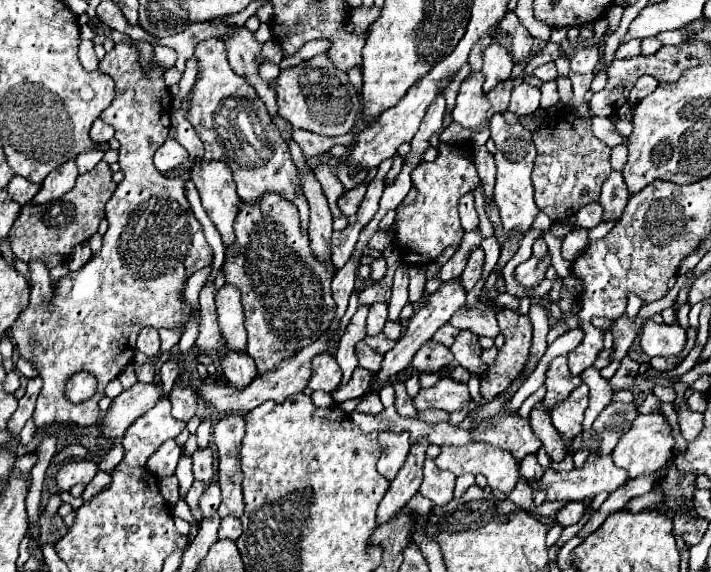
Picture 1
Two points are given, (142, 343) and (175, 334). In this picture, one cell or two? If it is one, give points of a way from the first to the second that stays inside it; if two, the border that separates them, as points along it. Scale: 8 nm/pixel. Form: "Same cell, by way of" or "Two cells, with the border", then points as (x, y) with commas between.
Two cells, with the border (158, 328), (161, 342), (161, 353)

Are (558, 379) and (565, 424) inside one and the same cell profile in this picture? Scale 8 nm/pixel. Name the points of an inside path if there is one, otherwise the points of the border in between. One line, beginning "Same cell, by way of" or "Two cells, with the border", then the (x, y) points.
Two cells, with the border (550, 414), (559, 403), (568, 399), (572, 392), (579, 385), (583, 384)

